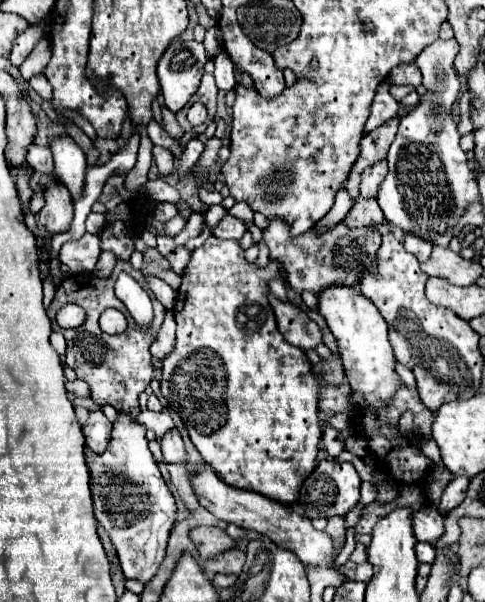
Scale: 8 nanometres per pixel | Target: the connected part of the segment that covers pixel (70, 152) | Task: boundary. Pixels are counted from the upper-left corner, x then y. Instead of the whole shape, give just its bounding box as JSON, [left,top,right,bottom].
[50,137,86,201]

